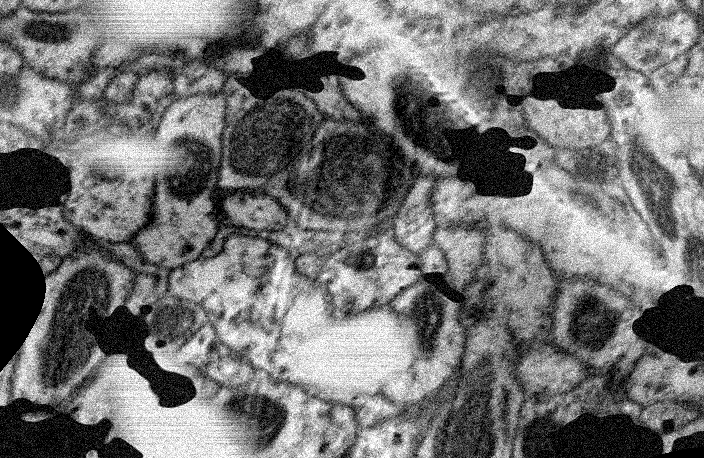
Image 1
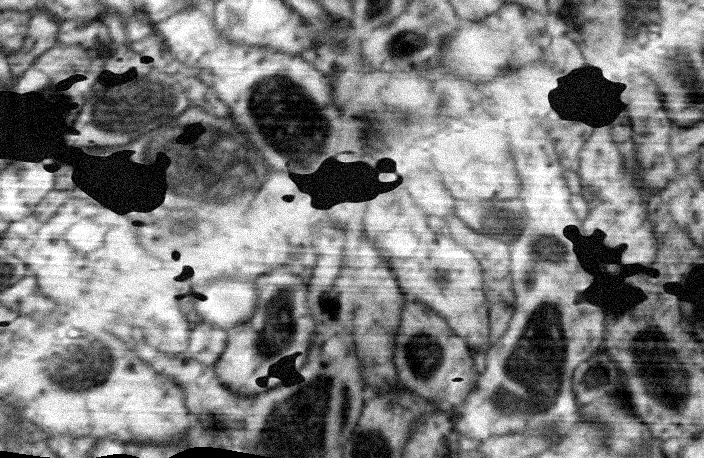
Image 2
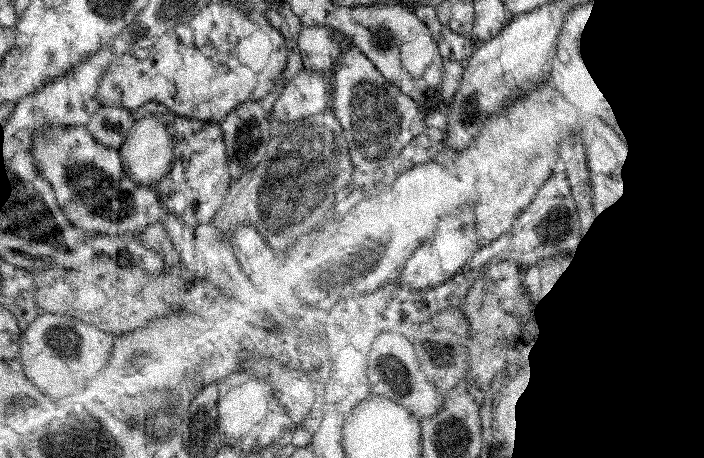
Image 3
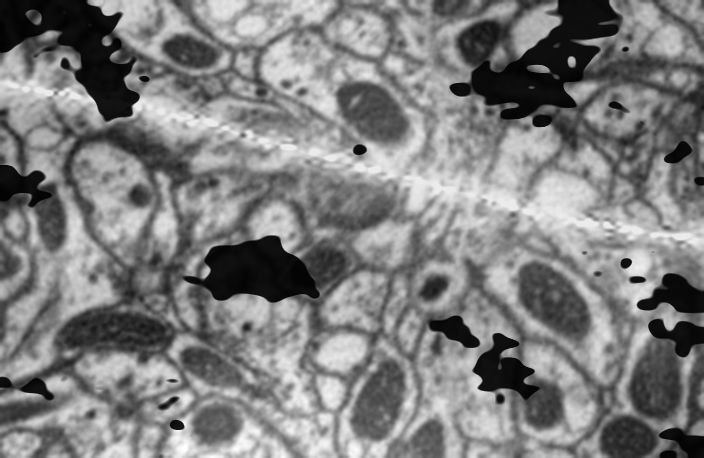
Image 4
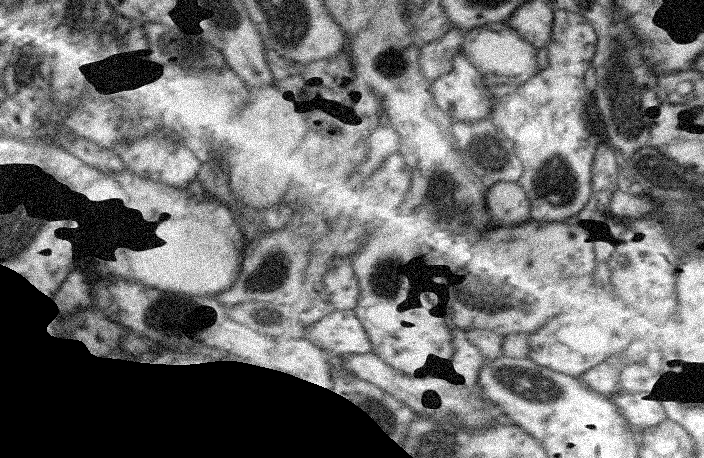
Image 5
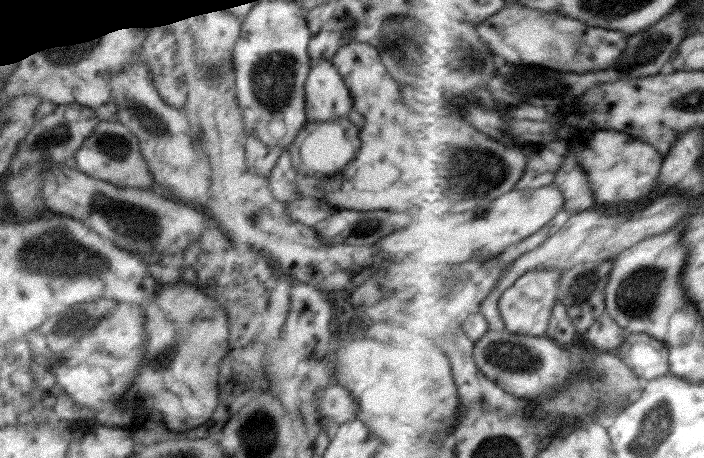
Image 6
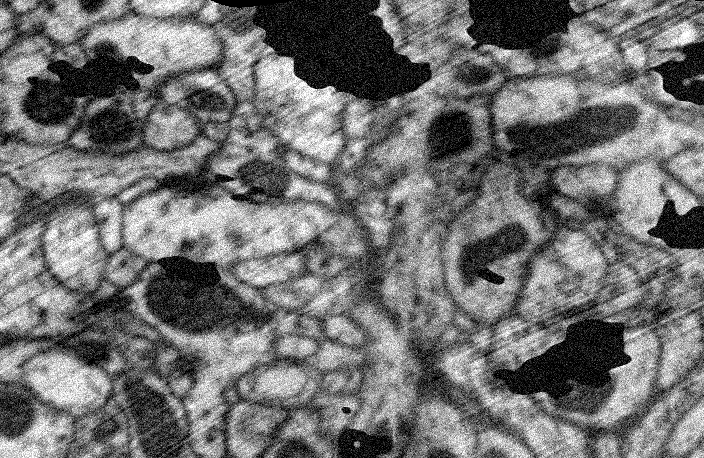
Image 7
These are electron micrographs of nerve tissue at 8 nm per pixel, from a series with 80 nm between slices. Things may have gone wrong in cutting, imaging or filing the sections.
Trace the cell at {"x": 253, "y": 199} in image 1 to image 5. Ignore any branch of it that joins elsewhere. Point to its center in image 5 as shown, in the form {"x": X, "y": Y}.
{"x": 507, "y": 203}

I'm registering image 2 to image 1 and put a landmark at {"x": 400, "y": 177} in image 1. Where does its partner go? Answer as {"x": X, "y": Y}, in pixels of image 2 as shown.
{"x": 247, "y": 173}

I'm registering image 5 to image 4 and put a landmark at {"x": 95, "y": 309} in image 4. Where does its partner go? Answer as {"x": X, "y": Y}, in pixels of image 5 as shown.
{"x": 699, "y": 206}

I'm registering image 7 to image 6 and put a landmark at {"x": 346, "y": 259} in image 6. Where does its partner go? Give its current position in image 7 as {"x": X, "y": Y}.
{"x": 318, "y": 263}

